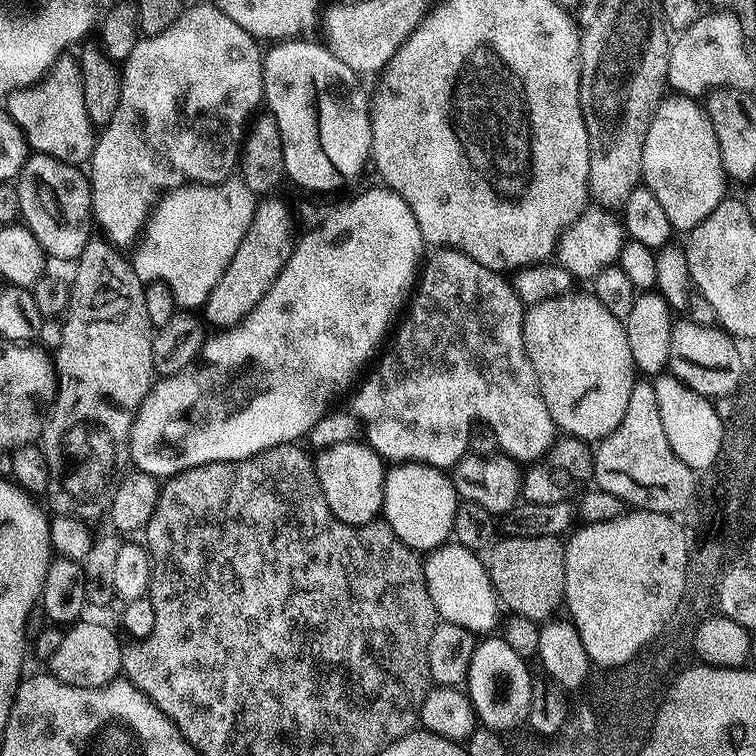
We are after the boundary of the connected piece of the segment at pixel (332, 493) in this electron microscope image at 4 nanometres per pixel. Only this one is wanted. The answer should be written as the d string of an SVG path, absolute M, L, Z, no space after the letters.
M350 442L321 448L315 453L314 467L318 486L326 498L326 506L339 520L347 524L371 524L384 507L385 461L367 443Z

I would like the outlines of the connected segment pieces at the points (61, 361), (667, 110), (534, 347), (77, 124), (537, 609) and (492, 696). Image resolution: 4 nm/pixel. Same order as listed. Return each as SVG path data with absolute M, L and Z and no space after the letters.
M89 239L82 254L74 261L76 277L70 280L72 293L68 311L61 323L61 342L54 352L55 363L61 369L72 369L59 377L56 395L42 429L42 447L48 467L46 499L52 503L51 511L57 516L89 518L103 517L107 513L121 471L120 455L126 452L128 429L132 426L144 395L154 383L154 326L150 322L150 314L146 314L145 281L134 274L131 259L121 249L107 239L96 239Z
M668 94L657 106L650 122L650 130L646 130L646 146L642 146L642 184L652 191L654 198L658 198L673 229L681 234L687 234L697 228L726 199L726 177L722 154L718 150L718 138L714 134L714 126L707 112L693 97Z
M573 290L531 305L524 313L524 349L534 366L546 410L561 433L587 442L605 440L622 422L630 390L637 382L638 369L630 354L630 342L623 320L614 318L594 294Z
M75 55L58 57L40 80L9 94L6 111L24 132L33 153L44 152L77 166L83 165L83 160L84 163L91 161L98 136L90 122L90 114L86 114L86 98L82 98L82 74Z
M508 536L497 539L486 556L488 576L496 591L499 603L508 607L509 613L544 622L553 615L556 607L564 604L564 583L566 582L565 541L559 536Z
M484 638L479 641L474 650L474 654L470 658L470 670L468 671L468 679L466 681L466 691L470 699L472 699L472 705L476 711L476 719L483 727L492 728L495 732L501 734L507 734L513 730L519 729L521 725L527 721L528 711L530 710L530 694L532 693L532 682L534 679L533 673L528 673L525 657L514 654L514 650L510 650L510 646L506 646L506 642L502 638L496 638L496 640L488 640L492 638Z

